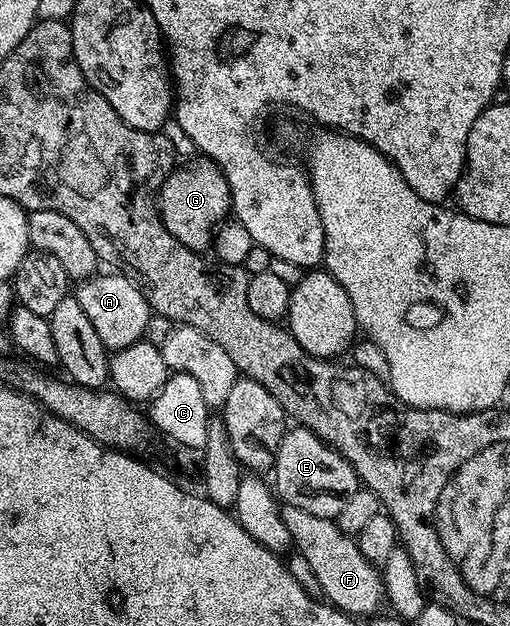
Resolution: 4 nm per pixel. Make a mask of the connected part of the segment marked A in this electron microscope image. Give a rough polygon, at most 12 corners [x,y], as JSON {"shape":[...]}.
{"shape":[[123,273],[75,288],[109,352],[148,334],[154,312]]}

